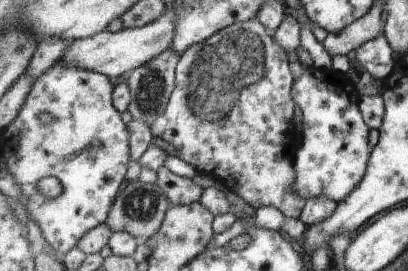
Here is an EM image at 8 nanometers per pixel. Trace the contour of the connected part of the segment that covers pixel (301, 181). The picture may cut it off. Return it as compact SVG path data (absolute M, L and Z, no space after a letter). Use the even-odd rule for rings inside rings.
M307 69L293 85L293 97L302 115L301 146L294 153L294 171L296 183L294 191L306 199L328 196L331 200L341 202L346 199L367 175L367 167L373 147L370 147L371 127L364 121L359 103L362 96L358 85L350 81L346 73L330 69Z

